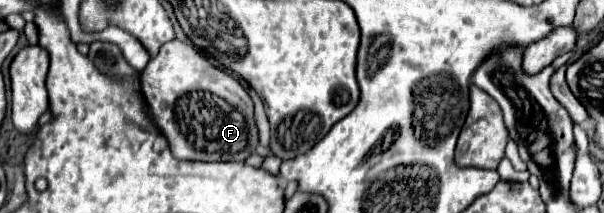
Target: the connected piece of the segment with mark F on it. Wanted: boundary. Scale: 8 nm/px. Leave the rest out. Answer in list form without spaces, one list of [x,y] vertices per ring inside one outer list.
[[[178,39],[162,45],[158,57],[154,57],[144,69],[144,93],[158,127],[162,127],[174,157],[194,161],[246,161],[258,147],[258,127],[254,121],[254,103],[230,71],[210,63],[210,59],[190,43]]]

